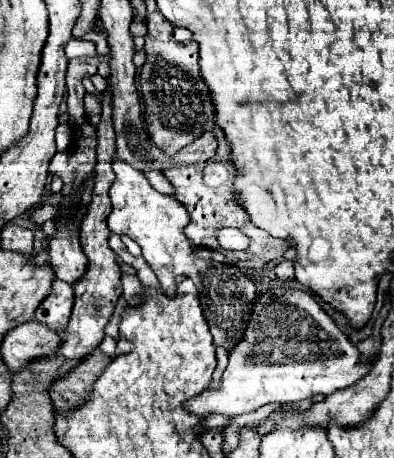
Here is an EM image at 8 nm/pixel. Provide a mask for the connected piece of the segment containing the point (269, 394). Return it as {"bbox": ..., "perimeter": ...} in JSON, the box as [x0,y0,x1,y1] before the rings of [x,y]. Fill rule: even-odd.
{"bbox":[184,288,372,418],"perimeter":[[[276,288],[258,294],[258,302],[254,302],[250,322],[238,344],[230,350],[230,362],[224,370],[224,376],[218,388],[206,388],[202,394],[188,398],[184,402],[184,410],[194,414],[196,418],[208,418],[214,414],[222,414],[226,418],[236,418],[240,414],[252,412],[264,404],[278,404],[278,402],[300,402],[312,398],[316,394],[332,394],[344,386],[352,386],[360,380],[372,366],[358,362],[360,354],[352,346],[346,334],[334,324],[334,320],[322,310],[310,292],[298,288]]]}

